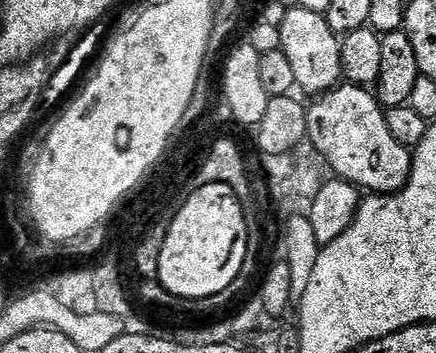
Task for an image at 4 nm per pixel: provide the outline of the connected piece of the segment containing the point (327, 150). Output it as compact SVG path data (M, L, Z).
M339 83L311 101L314 102L309 102L306 110L306 135L309 144L314 144L315 151L330 164L331 174L374 195L398 193L406 186L410 178L411 150L392 139L386 109L369 88Z

